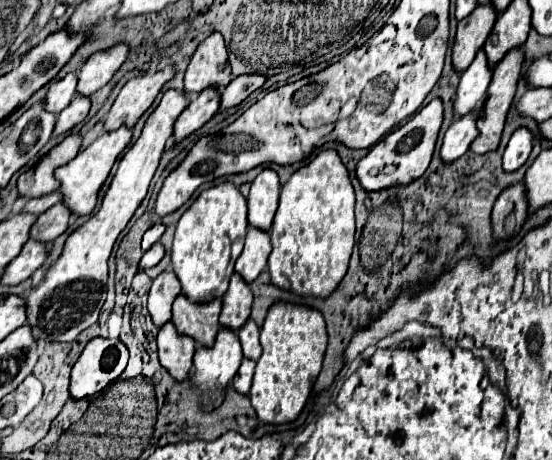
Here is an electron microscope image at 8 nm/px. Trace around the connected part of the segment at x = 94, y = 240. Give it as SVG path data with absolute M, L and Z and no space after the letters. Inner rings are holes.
M167 90L163 94L161 102L147 118L139 140L119 160L119 168L113 176L109 190L103 196L101 208L83 226L79 226L75 232L69 234L63 254L49 268L43 284L33 288L29 294L23 294L27 300L27 324L33 326L33 332L37 336L39 336L39 328L45 328L51 340L73 342L85 328L97 322L105 302L107 258L113 250L117 236L127 226L133 212L145 198L149 182L165 150L165 144L173 134L173 126L187 106L189 106L189 98L185 92Z

